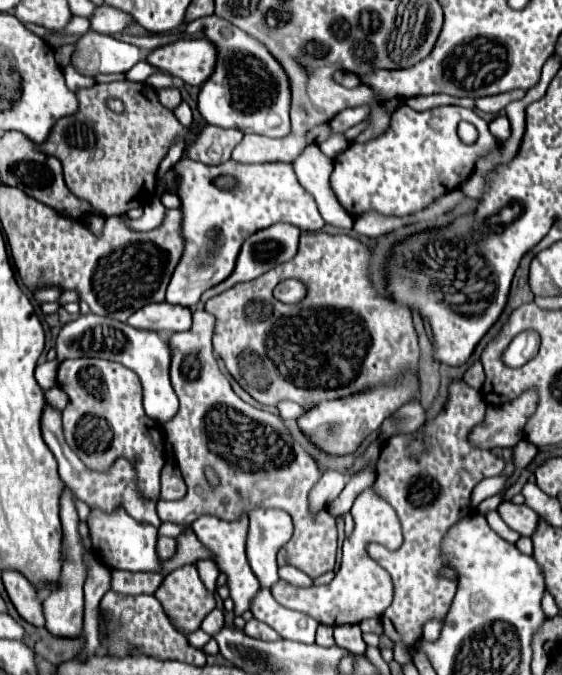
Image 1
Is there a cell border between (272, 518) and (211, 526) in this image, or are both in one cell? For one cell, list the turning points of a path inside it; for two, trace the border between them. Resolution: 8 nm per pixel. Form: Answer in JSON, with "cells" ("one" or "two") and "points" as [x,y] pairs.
{"cells":"two","points":[[247,513],[250,523],[246,540],[246,556],[253,573],[255,573],[259,580],[260,588]]}

